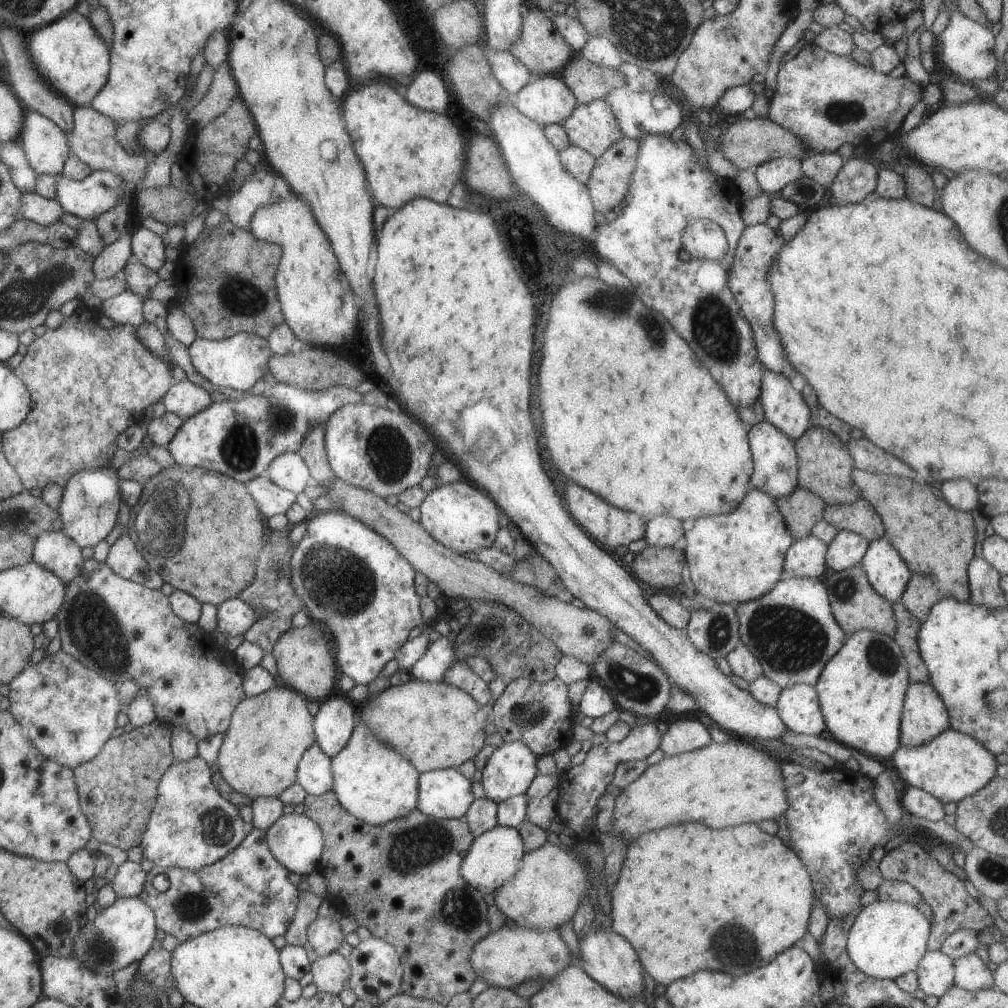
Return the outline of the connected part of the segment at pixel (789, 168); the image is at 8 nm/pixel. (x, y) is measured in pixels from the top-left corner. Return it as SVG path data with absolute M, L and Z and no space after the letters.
M787 157L770 160L754 172L763 193L770 196L777 196L782 188L803 176L801 161Z

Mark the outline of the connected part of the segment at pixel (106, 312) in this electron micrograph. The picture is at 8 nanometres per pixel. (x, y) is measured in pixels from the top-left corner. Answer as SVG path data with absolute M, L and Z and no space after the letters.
M129 290L102 302L100 313L115 324L140 327L144 324L143 299Z

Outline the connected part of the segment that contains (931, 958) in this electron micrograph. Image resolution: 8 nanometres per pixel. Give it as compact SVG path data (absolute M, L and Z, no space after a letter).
M927 951L918 964L916 974L919 988L926 995L940 998L954 985L954 961L944 952Z

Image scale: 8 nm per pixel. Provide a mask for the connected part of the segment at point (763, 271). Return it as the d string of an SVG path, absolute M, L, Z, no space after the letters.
M768 224L748 225L738 242L736 252L734 252L734 264L732 264L732 268L730 268L728 285L742 310L742 315L751 325L760 362L771 372L782 374L788 379L792 378L792 376L796 376L798 372L796 372L796 370L790 366L790 362L786 360L786 354L784 354L784 350L782 350L782 342L778 340L778 332L774 332L774 330L776 330L774 324L772 324L772 316L774 316L774 296L772 296L770 284L768 284L768 280L766 280L768 270L770 270L770 266L774 264L774 258L784 244L786 244L784 238L777 230L770 228Z

